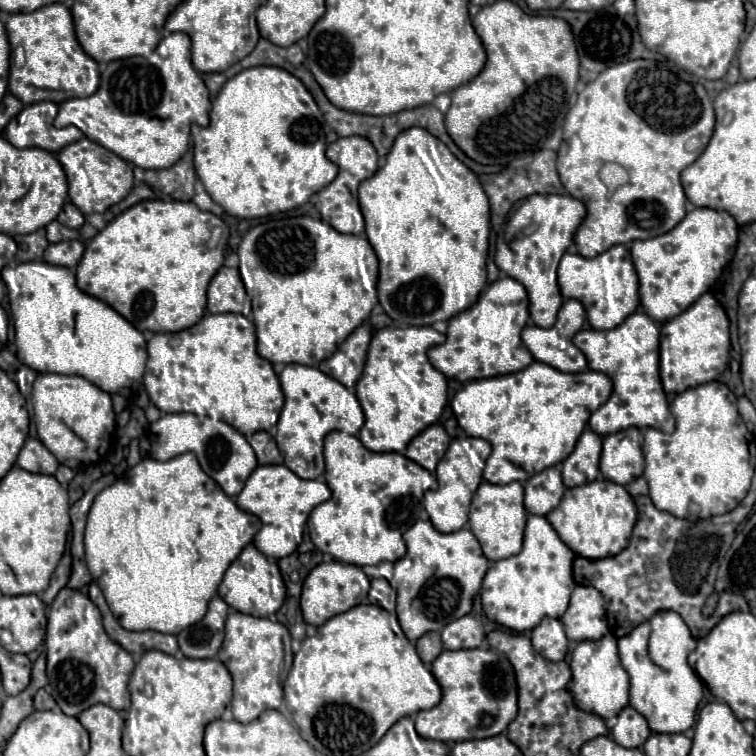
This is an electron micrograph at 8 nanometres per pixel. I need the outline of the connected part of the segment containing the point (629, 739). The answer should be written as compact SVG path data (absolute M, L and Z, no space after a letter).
M628 705L622 709L622 713L618 713L618 723L612 729L612 735L622 747L642 747L646 737L650 737L650 727L646 719Z

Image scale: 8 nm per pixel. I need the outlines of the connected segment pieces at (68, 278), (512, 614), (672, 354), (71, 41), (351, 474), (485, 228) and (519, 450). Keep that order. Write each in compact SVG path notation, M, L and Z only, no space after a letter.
M46 261L4 267L18 359L34 371L79 375L106 393L136 397L146 371L146 339L110 305L98 301L76 285L73 271Z
M530 515L526 521L522 551L514 557L492 563L484 577L480 595L486 615L512 631L530 631L542 621L542 617L560 619L576 587L572 577L574 557L572 549L558 537L558 533L554 533L554 527L546 517Z
M704 293L690 309L662 323L660 329L660 377L666 393L682 393L690 387L714 381L728 365L730 353L729 319L722 305Z
M52 3L40 7L32 13L14 13L6 21L8 39L14 47L14 65L20 69L10 69L8 89L22 103L38 103L38 101L54 101L62 103L72 97L90 97L100 85L98 63L84 53L84 49L76 41L74 23L70 11L62 3Z
M332 431L324 439L324 477L326 485L332 491L332 497L318 505L308 519L310 539L322 551L330 553L342 563L352 565L378 565L382 561L398 561L406 553L402 533L416 521L416 507L422 503L422 497L428 489L436 487L436 479L426 473L418 463L410 461L401 453L374 453L368 451L358 437L344 431Z
M410 127L406 131L402 131L388 157L386 157L386 165L380 167L370 179L360 183L360 209L366 221L366 237L370 241L370 245L376 251L376 257L380 261L380 271L378 271L378 301L382 305L382 309L396 321L396 323L404 323L404 325L432 325L436 321L448 321L450 317L454 317L456 313L468 309L470 305L474 305L474 301L478 299L480 291L486 285L486 255L488 255L488 235L490 235L490 205L488 205L488 197L478 181L478 175L468 169L456 155L452 155L452 151L432 133L428 133L422 127Z
M534 361L518 373L466 383L454 395L452 409L470 437L486 439L492 445L484 479L494 485L506 485L510 481L524 483L534 473L562 463L574 451L590 413L606 403L610 393L612 381L604 373L592 369L562 373L546 363Z

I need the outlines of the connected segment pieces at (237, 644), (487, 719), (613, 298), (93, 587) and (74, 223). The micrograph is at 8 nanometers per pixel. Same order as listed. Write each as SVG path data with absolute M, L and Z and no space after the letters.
M230 613L226 619L226 637L218 659L228 667L234 679L232 713L240 723L254 721L266 709L278 709L283 702L283 683L293 663L292 637L278 621L258 619L244 613Z
M458 649L442 651L432 663L432 673L442 687L442 701L416 715L420 737L444 743L466 739L484 739L502 733L516 717L516 679L506 655L492 649Z
M614 245L612 249L600 253L594 259L582 257L578 253L566 253L558 267L558 285L562 297L582 301L588 321L594 329L614 329L640 305L638 297L638 275L624 245Z
M90 583L90 591L88 591L90 599L94 601L94 605L98 605L102 619L104 619L104 629L108 633L108 637L112 641L118 641L118 645L122 645L128 653L132 655L142 655L144 651L150 649L158 649L164 651L168 655L174 655L178 651L178 641L174 635L164 635L158 631L126 631L118 625L116 617L110 613L104 595L100 591L100 587L96 583Z
M66 203L58 215L58 221L70 229L80 229L84 225L84 215L72 203Z

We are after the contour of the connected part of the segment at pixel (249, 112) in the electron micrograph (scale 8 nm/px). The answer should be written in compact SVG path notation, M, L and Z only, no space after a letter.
M250 67L226 81L212 103L210 125L192 125L191 137L193 161L200 181L208 195L234 217L252 219L296 209L338 175L338 167L326 157L322 111L302 81L280 67Z

